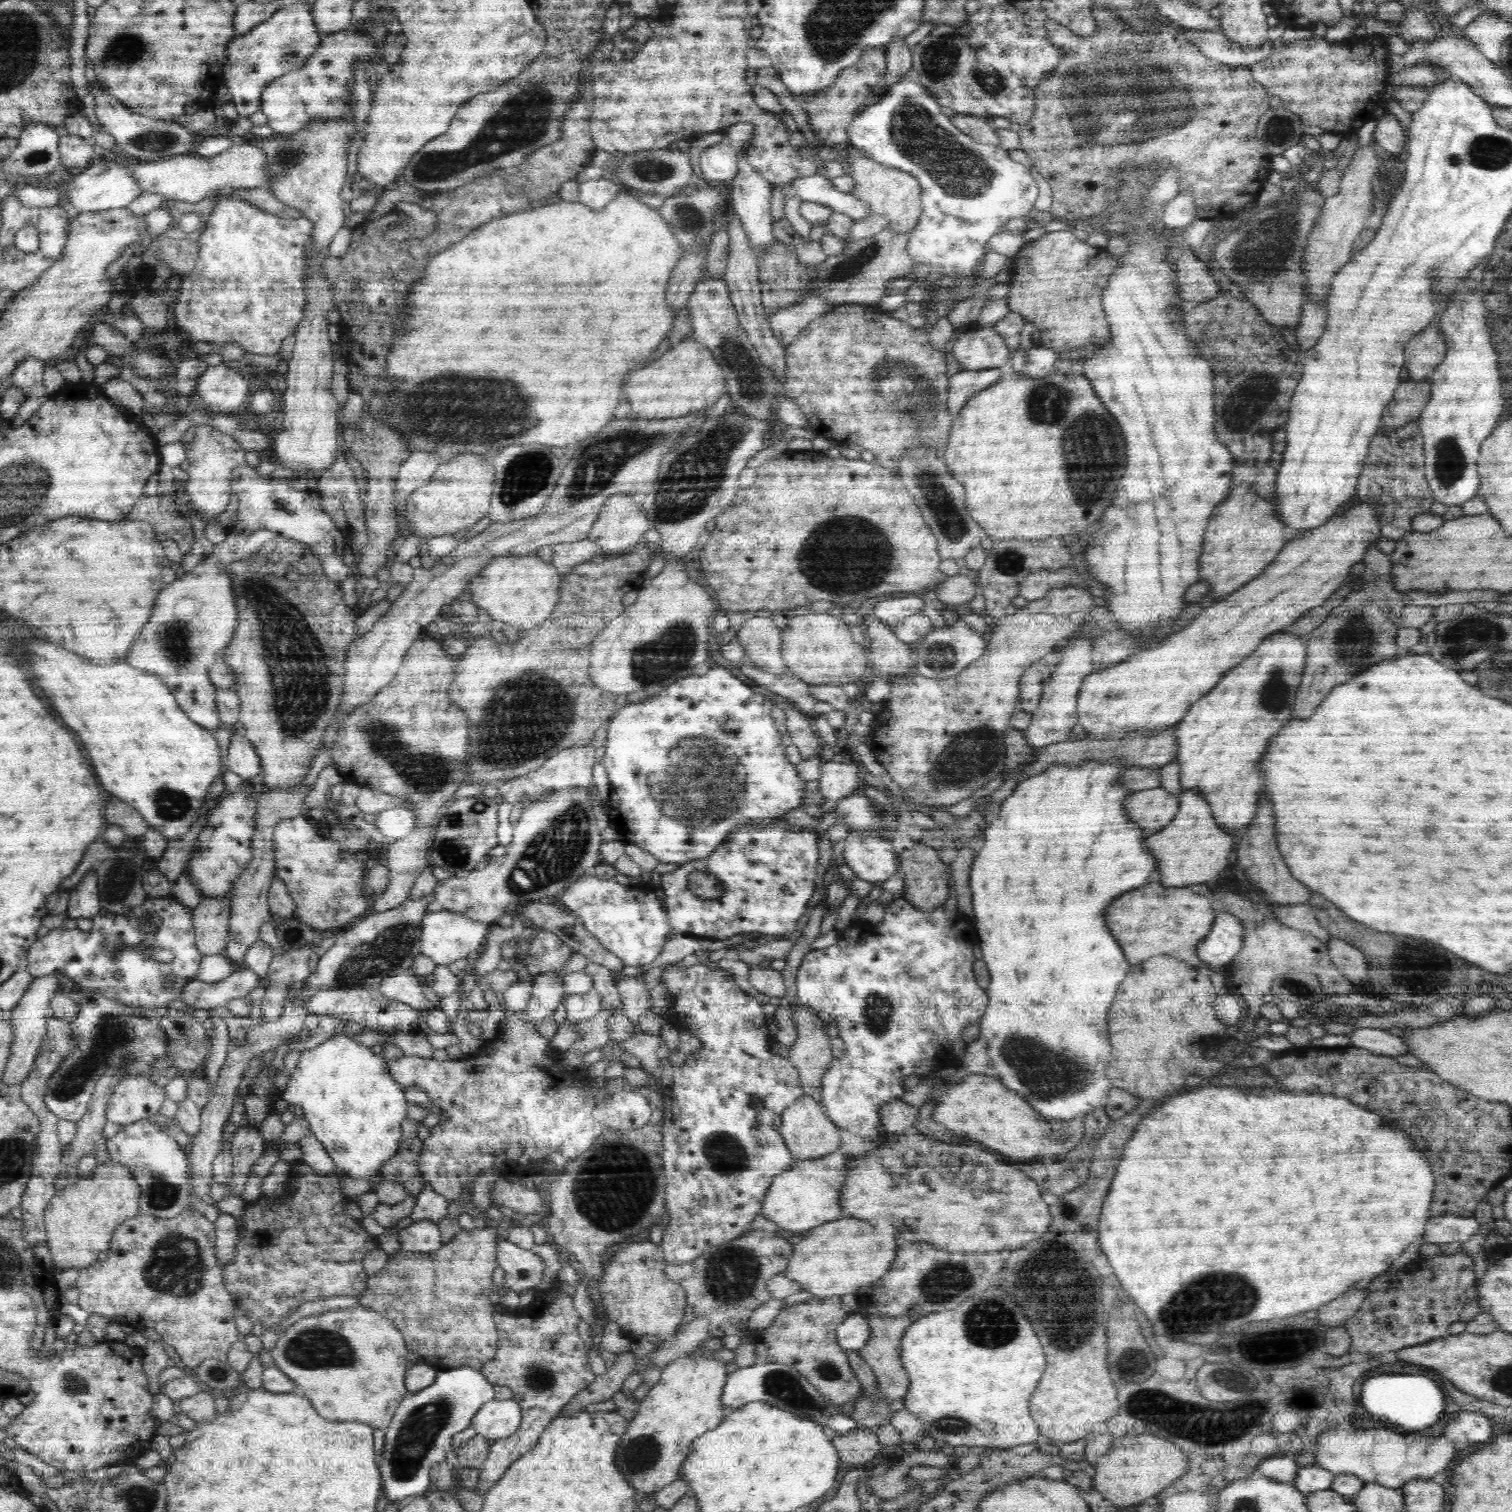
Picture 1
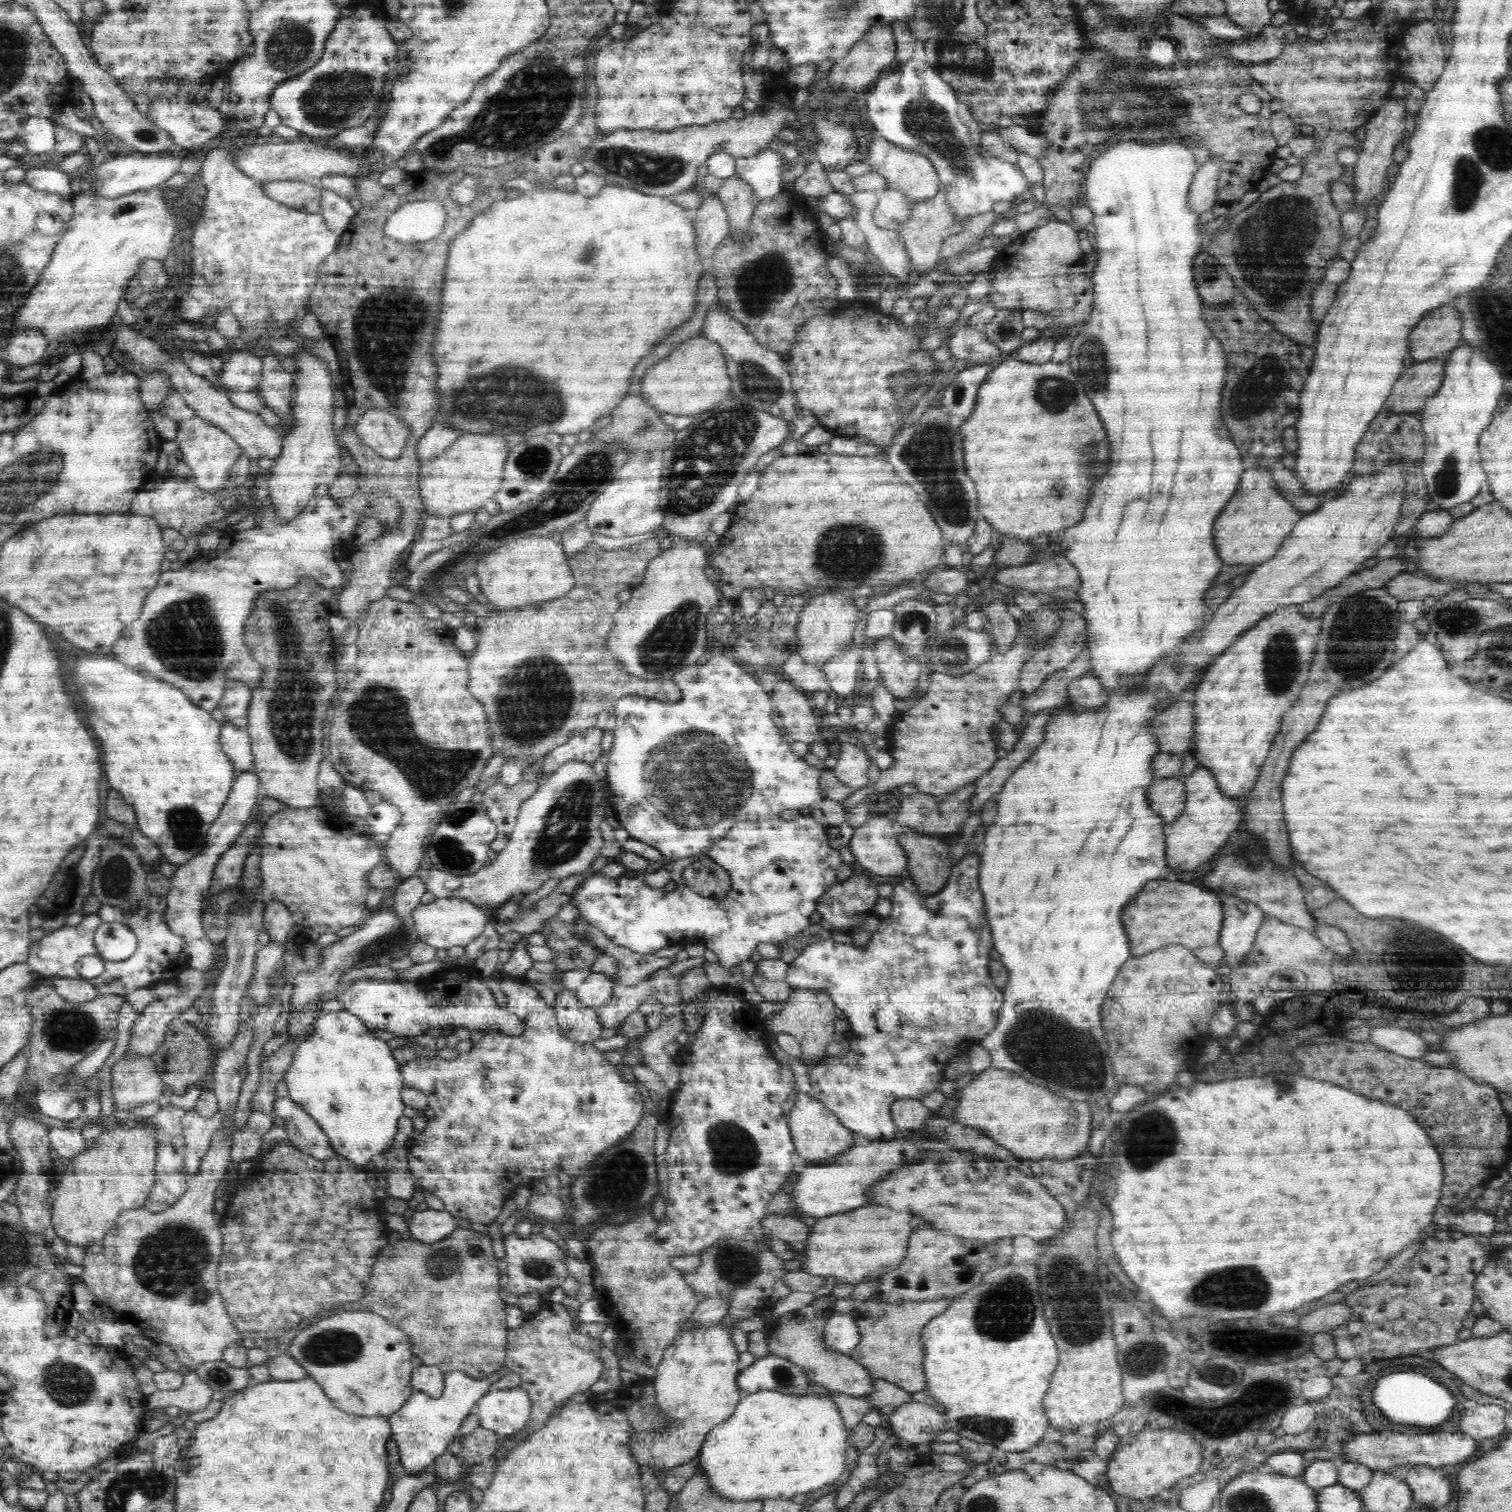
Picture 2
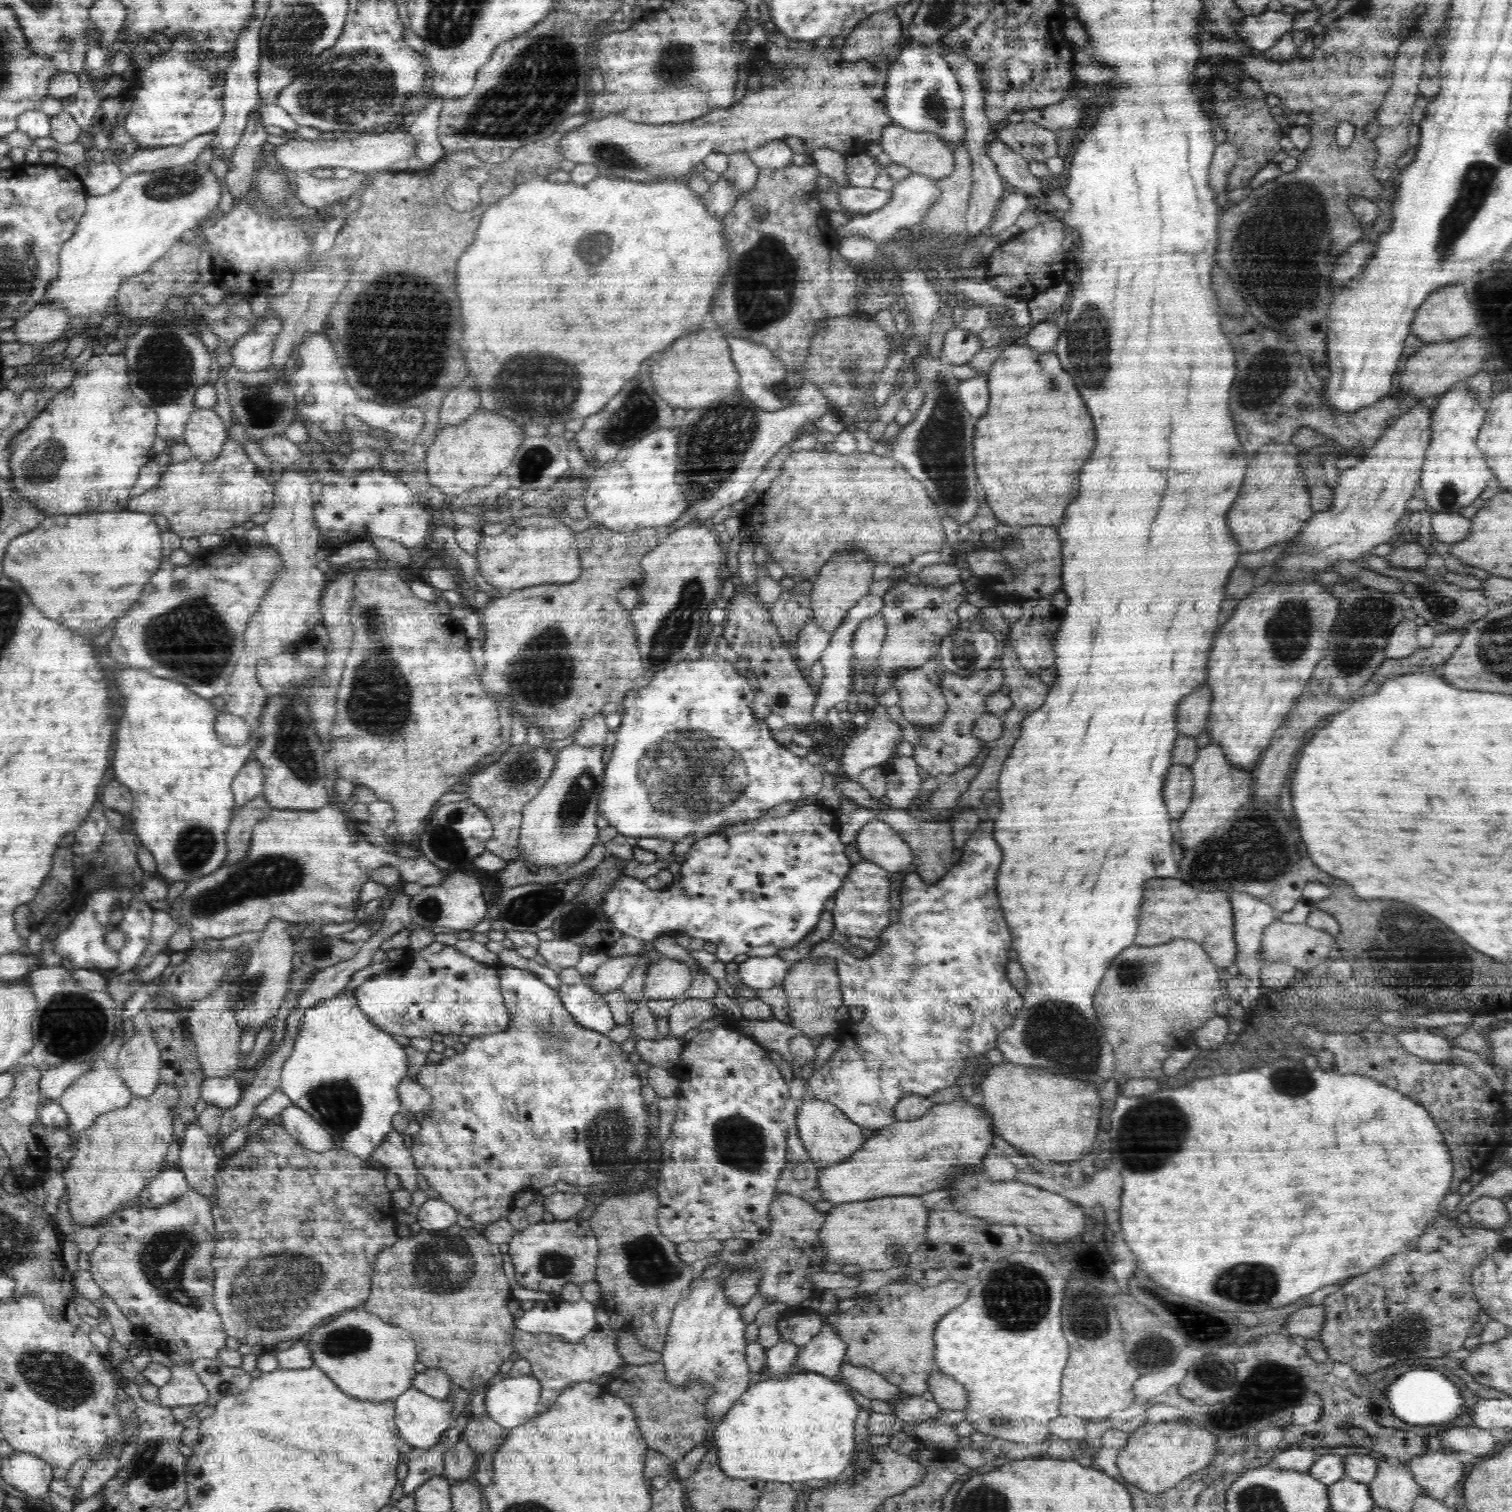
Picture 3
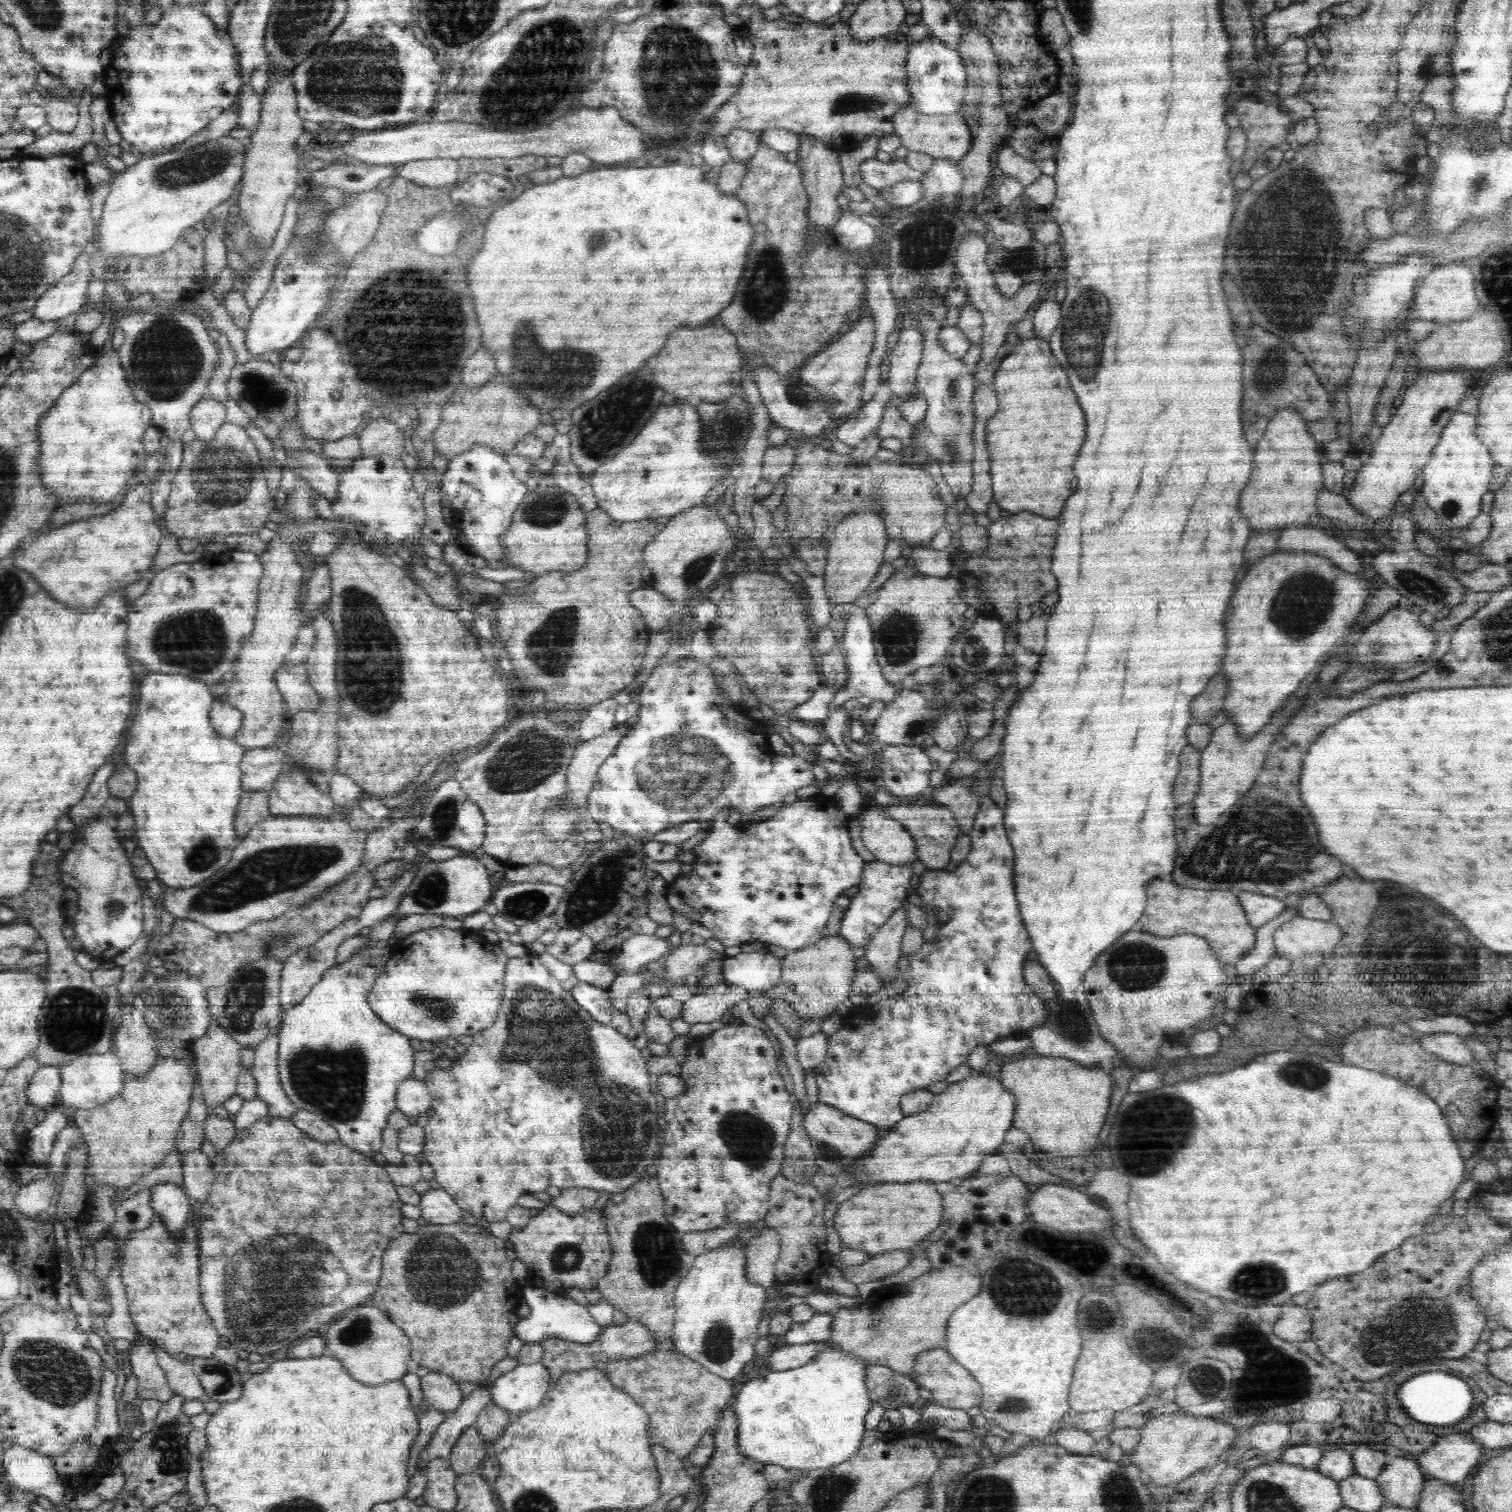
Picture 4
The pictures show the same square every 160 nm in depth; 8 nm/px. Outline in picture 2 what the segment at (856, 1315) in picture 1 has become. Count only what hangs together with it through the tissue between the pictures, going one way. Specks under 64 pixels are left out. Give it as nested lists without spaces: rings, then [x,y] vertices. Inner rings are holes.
[[[835,1311],[828,1318],[822,1334],[826,1347],[845,1355],[850,1355],[860,1342],[860,1329],[851,1313]]]

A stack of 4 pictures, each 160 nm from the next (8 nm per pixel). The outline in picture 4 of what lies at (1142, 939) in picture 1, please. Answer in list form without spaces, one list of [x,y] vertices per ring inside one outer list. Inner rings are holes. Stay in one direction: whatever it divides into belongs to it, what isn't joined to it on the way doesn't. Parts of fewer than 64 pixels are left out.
[[[1166,880],[1148,882],[1146,892],[1148,892],[1148,906],[1144,916],[1136,924],[1136,930],[1140,932],[1148,932],[1154,936],[1194,934],[1208,938],[1210,949],[1214,950],[1218,961],[1224,965],[1234,965],[1256,944],[1256,930],[1249,925],[1245,910],[1242,910],[1238,898],[1230,892],[1192,890]]]

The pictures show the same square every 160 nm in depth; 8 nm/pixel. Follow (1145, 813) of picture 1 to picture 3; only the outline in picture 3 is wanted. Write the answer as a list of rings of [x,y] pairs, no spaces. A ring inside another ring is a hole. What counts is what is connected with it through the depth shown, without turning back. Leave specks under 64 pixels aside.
[[[1172,764],[1163,782],[1162,798],[1170,818],[1179,819],[1186,812],[1193,795],[1191,767]]]

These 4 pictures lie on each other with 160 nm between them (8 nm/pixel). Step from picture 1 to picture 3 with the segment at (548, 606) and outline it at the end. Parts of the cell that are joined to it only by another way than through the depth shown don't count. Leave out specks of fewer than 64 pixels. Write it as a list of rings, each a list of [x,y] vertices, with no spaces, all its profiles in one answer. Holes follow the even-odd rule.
[[[531,516],[512,523],[499,536],[484,536],[478,552],[479,573],[497,590],[497,596],[538,584],[569,584],[580,578],[577,535],[557,518]]]

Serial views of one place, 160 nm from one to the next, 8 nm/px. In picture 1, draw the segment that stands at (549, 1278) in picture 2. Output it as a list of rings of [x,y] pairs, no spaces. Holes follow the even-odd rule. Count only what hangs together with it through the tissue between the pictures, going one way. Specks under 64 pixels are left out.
[[[504,1234],[497,1240],[497,1266],[504,1270],[505,1286],[518,1294],[524,1290],[534,1290],[544,1272],[544,1263],[538,1255],[516,1246]]]

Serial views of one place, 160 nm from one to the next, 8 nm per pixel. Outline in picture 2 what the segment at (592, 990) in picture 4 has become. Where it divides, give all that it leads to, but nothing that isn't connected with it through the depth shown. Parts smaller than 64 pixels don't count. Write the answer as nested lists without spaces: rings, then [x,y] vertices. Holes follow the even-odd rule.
[[[561,990],[554,1008],[561,1033],[572,1042],[593,1044],[604,1031],[598,1021],[598,1009],[582,1007],[574,991]]]

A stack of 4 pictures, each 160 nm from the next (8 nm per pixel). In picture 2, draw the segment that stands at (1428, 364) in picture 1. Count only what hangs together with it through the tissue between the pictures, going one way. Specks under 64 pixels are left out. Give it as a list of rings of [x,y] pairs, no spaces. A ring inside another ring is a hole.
[[[1444,304],[1427,312],[1409,336],[1409,355],[1414,362],[1440,358],[1461,344],[1462,318],[1454,305]]]

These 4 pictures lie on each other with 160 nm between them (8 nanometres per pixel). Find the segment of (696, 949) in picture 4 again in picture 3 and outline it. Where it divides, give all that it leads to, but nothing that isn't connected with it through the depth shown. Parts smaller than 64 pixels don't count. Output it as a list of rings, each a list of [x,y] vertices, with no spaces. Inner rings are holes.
[[[667,955],[647,971],[642,1000],[673,1000],[687,993],[692,982],[692,973],[688,965]]]

